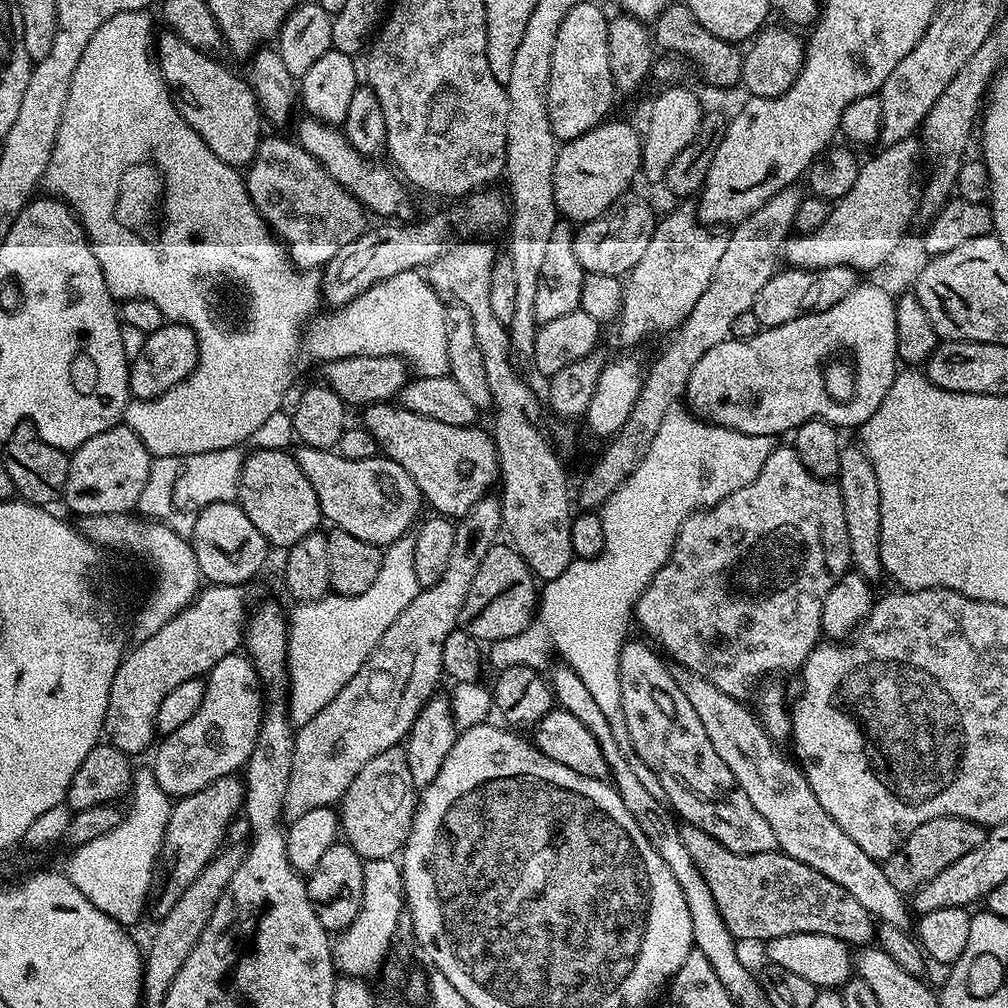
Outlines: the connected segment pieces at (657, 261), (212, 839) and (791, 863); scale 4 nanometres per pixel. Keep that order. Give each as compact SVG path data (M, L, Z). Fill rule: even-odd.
M680 202L673 212L661 215L646 245L646 254L638 258L638 266L629 270L623 281L624 297L618 317L620 340L624 344L640 344L651 336L664 336L676 331L694 310L698 298L710 286L714 270L726 250L727 235L703 224L691 203Z
M236 774L218 778L210 782L210 786L189 796L181 796L173 803L150 893L150 912L153 912L153 917L170 914L170 906L182 898L186 886L190 886L190 882L194 882L194 878L202 874L204 867L216 857L217 852L225 847L224 835L232 819L241 815L243 807L244 781Z
M681 823L680 833L686 851L690 853L690 858L694 858L694 866L698 866L698 874L702 874L710 894L714 894L714 902L718 906L718 914L722 914L722 922L726 922L726 930L730 930L736 941L767 942L786 934L826 934L830 938L843 940L849 946L873 943L878 924L871 913L850 894L850 890L843 889L838 882L831 881L818 870L796 861L781 850L766 854L734 854L734 850L726 850L722 842L706 834L706 830L698 830L698 826L693 824Z

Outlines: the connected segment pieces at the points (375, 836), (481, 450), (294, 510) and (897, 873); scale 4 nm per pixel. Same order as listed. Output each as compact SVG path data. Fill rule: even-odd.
M403 747L382 750L378 758L370 758L358 770L358 778L350 782L350 790L340 799L338 815L343 839L363 861L393 859L408 841L417 803L418 789L410 778Z
M385 402L382 404L369 404L363 409L364 420L362 420L362 426L366 431L371 434L376 443L377 449L383 455L387 456L388 459L398 462L398 466L402 466L402 470L406 470L406 474L410 474L410 478L414 478L414 482L418 486L421 497L432 507L431 511L433 513L439 514L441 516L447 516L449 518L459 518L464 516L470 509L474 506L476 502L481 500L482 497L486 495L489 491L488 488L493 483L494 485L499 481L500 478L500 459L496 453L496 442L492 439L491 435L487 431L484 432L480 429L480 426L449 426L446 422L434 422L434 418L426 418L422 414L414 414L414 410L406 410L401 408L392 402Z
M262 448L252 450L252 453L249 451L245 455L238 503L246 518L250 518L254 526L258 526L258 530L273 549L292 548L298 538L306 538L306 534L317 531L322 524L314 486L310 486L306 474L302 474L302 466L298 466L295 455L283 448Z
M943 816L934 818L930 822L922 822L922 826L918 826L918 830L910 833L906 842L902 842L902 846L898 846L898 850L894 850L894 854L890 854L890 858L883 861L886 877L890 878L891 885L900 893L916 892L922 886L926 886L930 878L942 874L946 866L958 862L962 854L970 854L970 850L978 850L978 846L982 846L985 835L985 829L981 825L970 822L966 818Z

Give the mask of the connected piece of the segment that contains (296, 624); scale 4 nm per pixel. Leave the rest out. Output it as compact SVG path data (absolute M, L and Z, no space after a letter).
M414 535L398 538L383 549L378 578L362 594L329 594L317 600L293 603L288 618L288 717L293 725L310 722L334 699L334 694L358 674L378 646L382 634L394 626L394 618L414 602L420 593L418 574L414 574Z

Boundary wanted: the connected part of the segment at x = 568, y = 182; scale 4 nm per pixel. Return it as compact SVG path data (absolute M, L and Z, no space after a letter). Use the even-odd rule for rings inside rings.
M605 119L586 134L559 145L554 166L554 202L556 211L565 221L583 222L593 220L603 214L618 197L625 195L632 179L641 171L640 155L644 149L641 133L624 120Z

